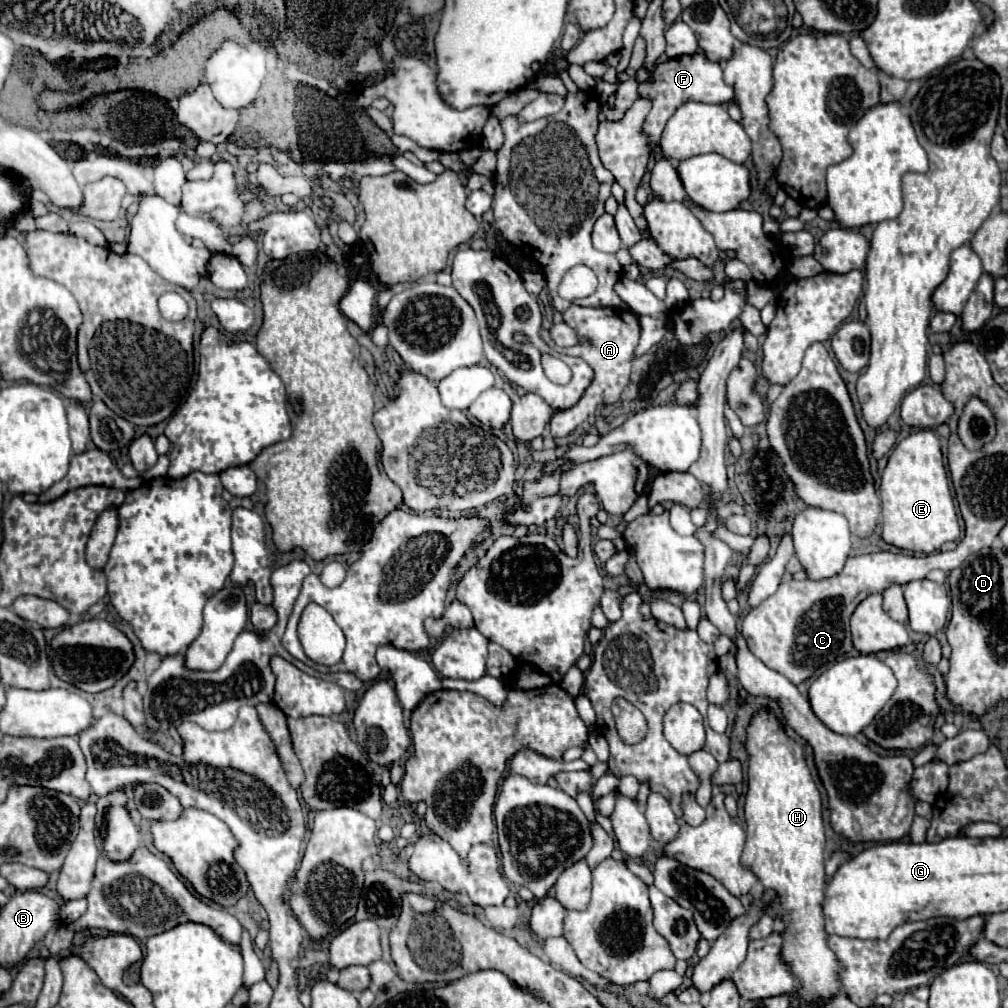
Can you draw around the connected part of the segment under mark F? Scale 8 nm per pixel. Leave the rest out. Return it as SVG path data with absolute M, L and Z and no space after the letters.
M704 53L684 55L676 59L668 59L656 67L656 81L652 81L652 111L648 113L648 121L644 123L644 133L652 137L652 149L658 145L660 135L664 131L666 121L670 115L686 101L700 101L700 103L732 103L734 89L724 83L722 67L718 61L706 59Z

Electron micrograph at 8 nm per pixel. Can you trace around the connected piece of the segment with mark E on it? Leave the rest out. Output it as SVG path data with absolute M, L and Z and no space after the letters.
M933 429L913 432L896 445L882 473L880 499L884 515L882 539L890 545L906 551L932 553L946 541L956 541L960 537L960 523L942 461L942 449Z

